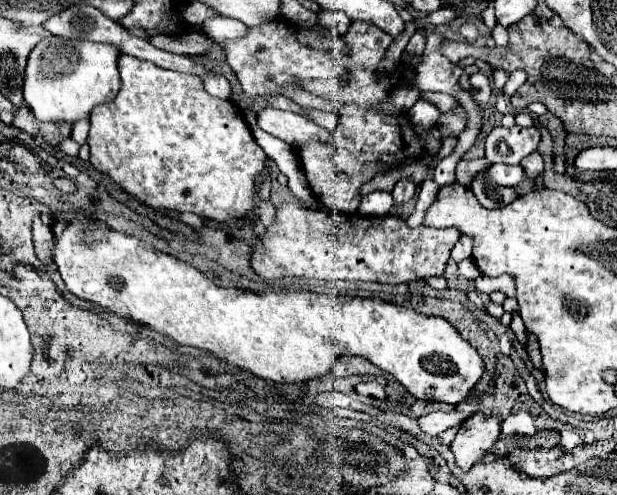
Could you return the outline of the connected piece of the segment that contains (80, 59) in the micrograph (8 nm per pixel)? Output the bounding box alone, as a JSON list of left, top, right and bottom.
[23,36,119,122]

